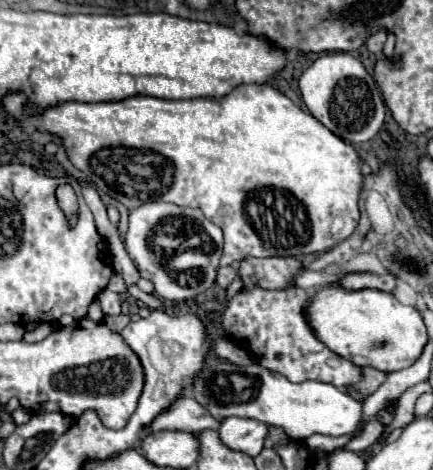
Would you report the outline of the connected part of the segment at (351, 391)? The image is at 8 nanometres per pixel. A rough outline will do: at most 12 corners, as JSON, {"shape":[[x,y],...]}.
{"shape":[[365,366],[347,394],[363,404],[385,382],[387,372]]}

